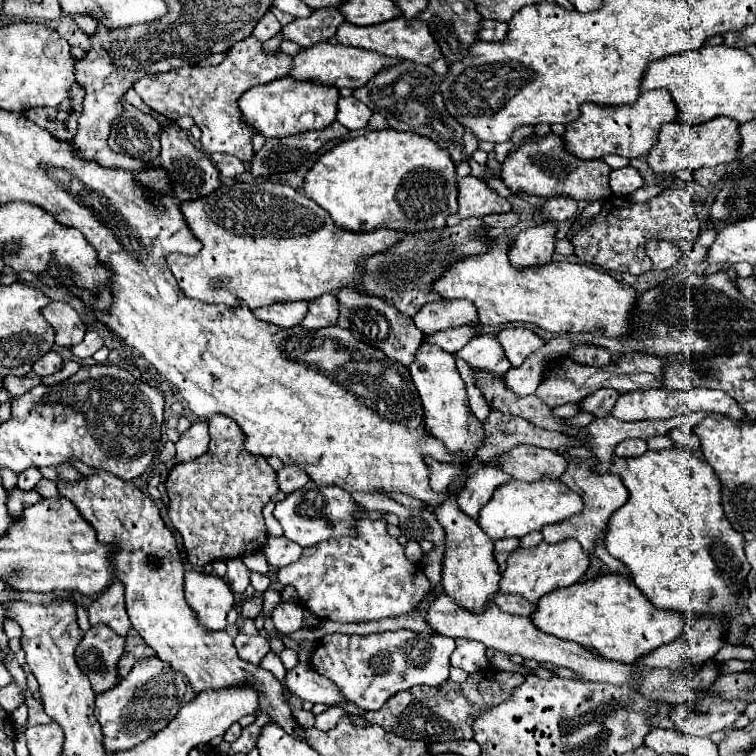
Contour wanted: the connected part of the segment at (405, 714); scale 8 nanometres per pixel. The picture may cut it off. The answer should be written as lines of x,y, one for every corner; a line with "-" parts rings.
492,668
474,672
466,682
444,682
440,686
414,686
410,690
398,692
392,696
380,710
364,712
368,724
378,724
388,732
394,732
408,740
422,740
426,744
432,742
448,742
448,740
470,740
474,736
472,722
492,706
504,702
510,692
524,682
522,674
516,672
496,672

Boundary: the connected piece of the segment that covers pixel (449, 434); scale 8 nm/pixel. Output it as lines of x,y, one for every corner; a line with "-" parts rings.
424,342
414,356
414,362
408,366
410,376
416,384
416,390
422,398
422,406
424,406
424,424
426,430
440,438
446,448
450,452
462,452
468,460
474,456
476,448
482,444
484,440
484,430
482,430
482,422
474,416
474,412
468,406
468,398
466,398
466,386
464,380
460,378
458,370
456,370
456,360
450,352

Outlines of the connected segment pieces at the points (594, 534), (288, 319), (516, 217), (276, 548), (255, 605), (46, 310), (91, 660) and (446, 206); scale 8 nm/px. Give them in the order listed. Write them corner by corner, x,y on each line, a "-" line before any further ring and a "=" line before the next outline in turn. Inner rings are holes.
568,464
568,470
560,476
560,480
574,492
578,494
586,494
584,500
584,512
578,514
576,518
570,518
566,522
558,522
558,524
550,524
546,528
542,528
542,536
544,542
548,544
556,544
568,538
574,538
582,544
582,550
586,554
592,554
598,546
598,540
606,534
608,530
608,520
610,516
628,500
628,490
622,484
622,480
616,474
592,474
584,464
=
276,302
274,306
254,310
254,316
262,322
270,322
282,328
292,328
302,322
306,310
308,310
306,302
=
512,210
512,212
506,212
506,214
488,214
482,220
490,228
512,228
520,222
520,214
=
270,536
262,550
264,550
264,556
266,556
268,564
272,564
276,568
282,568
282,566
288,566
288,564
296,562
302,554
302,546
298,546
296,542
290,542
284,536
280,536
280,538
=
254,596
254,598
248,598
244,604
242,604
242,614
248,616
248,618
256,618
262,610
262,596
=
52,300
48,306
42,308
42,316
54,328
58,346
74,346
82,342
86,334
86,322
80,322
78,312
70,304
=
92,626
76,648
76,662
90,678
96,694
110,690
118,682
116,662
124,652
124,638
108,626
=
392,128
368,132
352,140
344,140
332,150
324,152
318,162
304,176
304,194
318,202
334,220
352,232
370,232
378,228
392,230
432,230
444,228
446,218
458,210
456,202
456,168
450,154
436,146
430,138
422,138
410,132
398,132

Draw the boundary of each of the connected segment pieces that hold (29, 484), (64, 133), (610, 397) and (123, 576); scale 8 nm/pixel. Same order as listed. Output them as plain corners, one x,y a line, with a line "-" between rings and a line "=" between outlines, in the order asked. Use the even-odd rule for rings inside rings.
30,468
30,470
24,470
20,476
18,476
18,488
20,490
32,490
38,480
42,478
42,474
38,472
38,468
=
76,82
70,90
68,106
58,108
38,108
38,110
24,110
24,118
30,118
38,126
50,130
54,138
62,138
62,142
68,142
76,134
76,122
80,116
80,108
84,102
84,90
=
602,388
596,394
590,394
588,398
584,398
578,408
580,408
580,412
590,412
596,418
604,418
604,416
608,416
612,412
618,396
620,394
616,390
=
96,470
92,476
84,476
78,482
58,482
58,492
76,504
80,514
98,532
100,542
118,546
114,572
126,586
126,610
132,628
146,638
156,650
156,656
186,674
194,692
252,682
262,692
260,710
268,712
270,720
280,724
288,734
300,738
300,726
294,722
290,706
282,696
282,684
268,670
238,658
230,634
208,632
196,622
192,608
184,600
184,562
180,562
176,538
164,524
158,506
132,482
104,470

